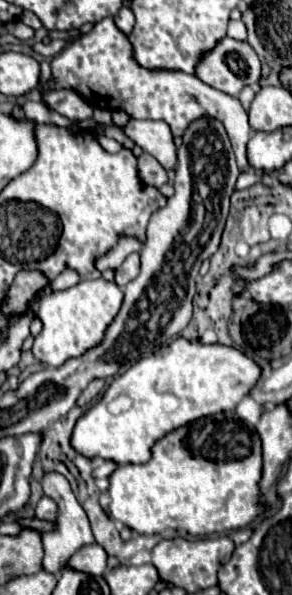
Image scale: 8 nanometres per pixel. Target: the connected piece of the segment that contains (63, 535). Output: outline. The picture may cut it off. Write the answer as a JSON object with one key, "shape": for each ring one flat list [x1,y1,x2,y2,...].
{"shape":[[45,472,43,474,43,488,45,494,51,496,57,504,59,504,59,518,57,518,57,528,53,532,43,532,43,546,45,546,45,558,43,558,43,568,47,572,53,572,55,576,61,572,63,564,67,564,69,556,73,556,73,552,81,550,87,544,93,544,93,532,91,532,91,524,89,518,85,516,85,510,81,508,81,504,77,502,75,494,71,492,71,486,67,482,65,476,61,476,59,472]]}

